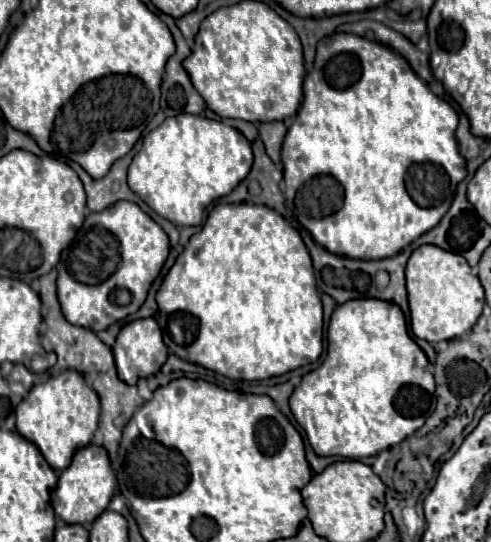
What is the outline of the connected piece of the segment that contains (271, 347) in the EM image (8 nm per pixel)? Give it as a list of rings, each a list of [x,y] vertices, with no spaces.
[[[218,204],[214,206],[214,210],[208,214],[204,228],[190,238],[188,246],[184,248],[176,264],[166,274],[156,300],[158,300],[160,312],[168,316],[168,336],[174,342],[172,352],[180,356],[182,360],[190,360],[198,366],[214,370],[232,380],[266,380],[272,376],[282,376],[290,370],[296,370],[308,362],[318,360],[322,354],[322,302],[316,292],[316,280],[314,280],[314,268],[312,268],[310,254],[300,234],[276,210],[268,206],[254,206],[254,204]]]

